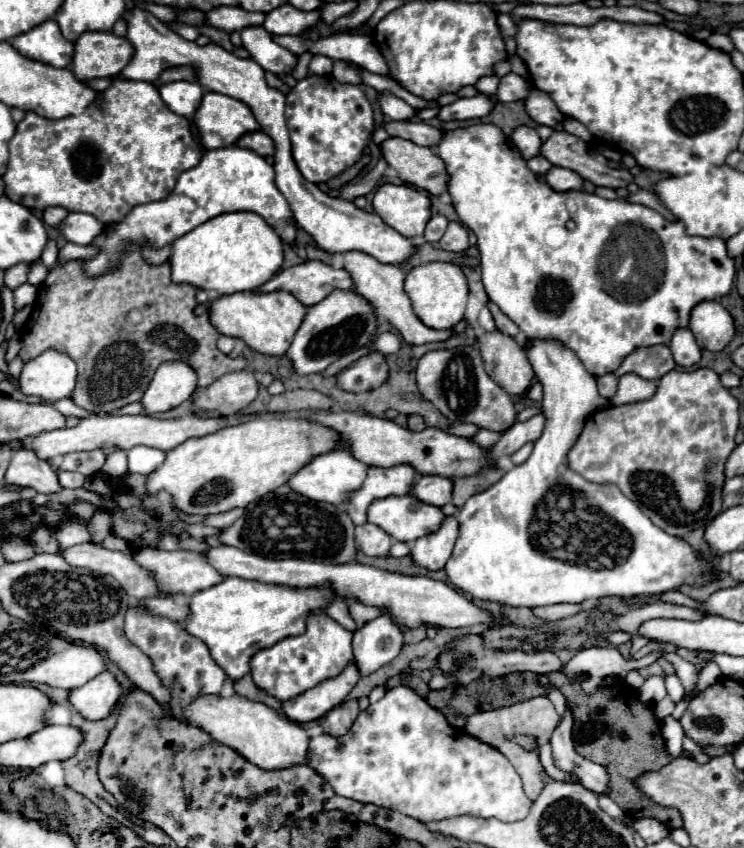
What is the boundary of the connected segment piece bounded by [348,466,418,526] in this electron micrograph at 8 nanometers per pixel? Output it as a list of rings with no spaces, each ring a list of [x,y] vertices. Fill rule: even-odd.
[[[392,466],[392,468],[370,468],[364,486],[358,492],[352,492],[348,498],[350,504],[350,518],[352,522],[364,524],[366,522],[366,508],[376,498],[386,496],[404,496],[410,492],[412,482],[416,482],[418,474],[410,466]]]

